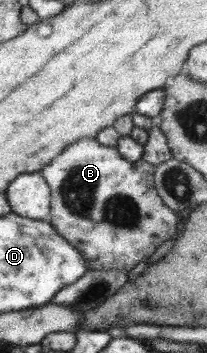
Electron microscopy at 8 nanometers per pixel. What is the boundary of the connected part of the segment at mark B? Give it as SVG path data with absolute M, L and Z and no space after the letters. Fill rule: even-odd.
M83 138L74 142L40 174L47 182L52 182L52 219L55 230L85 256L89 270L109 272L110 270L134 269L134 264L142 262L172 236L176 236L178 216L176 211L164 206L154 184L156 166L143 158L132 162L125 159L116 147L104 146L96 138Z

